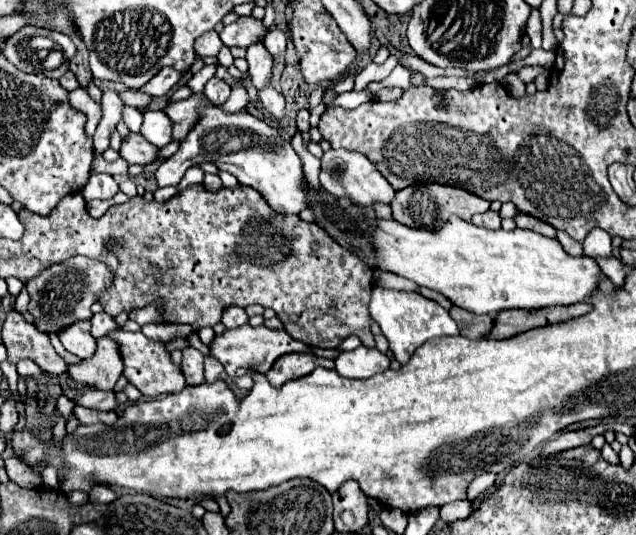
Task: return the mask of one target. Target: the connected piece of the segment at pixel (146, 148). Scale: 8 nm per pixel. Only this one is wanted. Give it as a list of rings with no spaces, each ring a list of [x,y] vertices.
[[[130,132],[126,138],[122,138],[122,146],[120,146],[120,156],[128,162],[128,164],[150,164],[156,158],[158,148],[152,146],[150,142],[146,142],[140,134]]]

